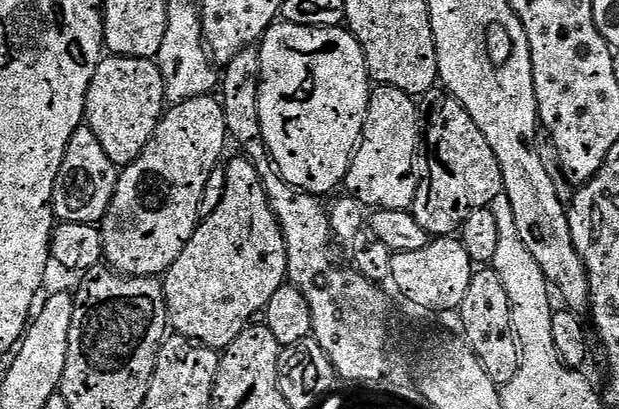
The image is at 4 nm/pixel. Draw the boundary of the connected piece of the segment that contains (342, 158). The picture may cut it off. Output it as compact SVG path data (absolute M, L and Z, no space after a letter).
M276 22L263 34L260 41L260 70L262 71L262 81L260 82L260 126L262 127L262 137L266 143L266 150L274 167L278 173L285 178L292 186L296 186L305 192L311 192L319 198L326 198L326 195L334 187L341 185L346 179L350 163L354 157L355 150L358 149L358 142L362 138L364 122L366 121L366 111L370 101L372 91L372 81L370 71L366 68L366 59L362 53L360 42L345 27L340 28L313 28L312 26L296 26L285 22Z

